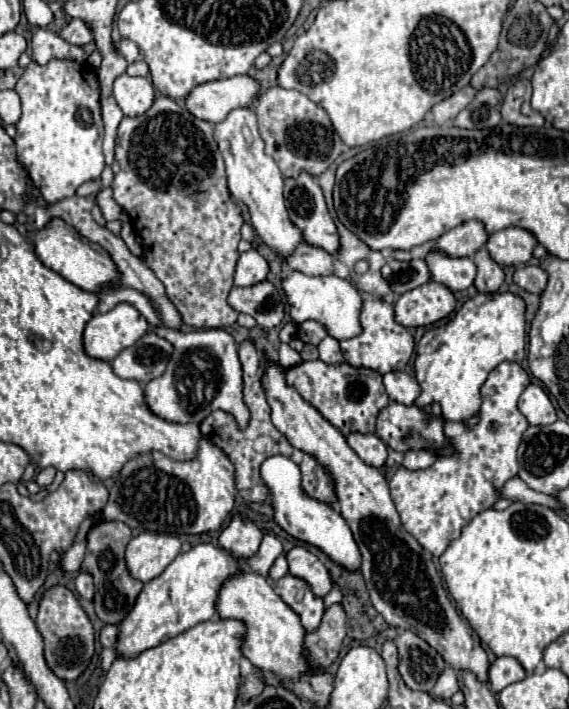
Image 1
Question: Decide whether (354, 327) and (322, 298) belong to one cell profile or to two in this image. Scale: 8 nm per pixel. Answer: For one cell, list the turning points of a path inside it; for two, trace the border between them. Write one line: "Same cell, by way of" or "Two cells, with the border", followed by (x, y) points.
Same cell, by way of (335, 318)

